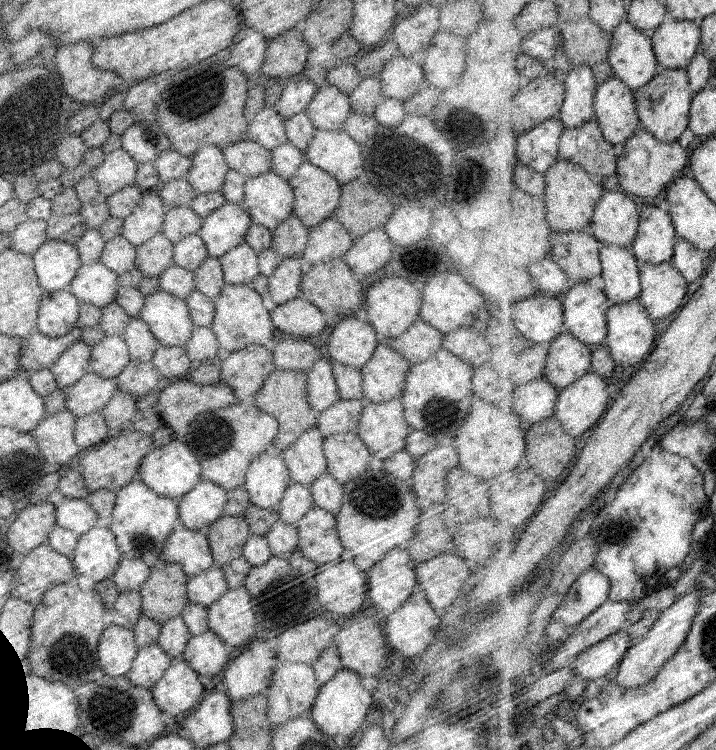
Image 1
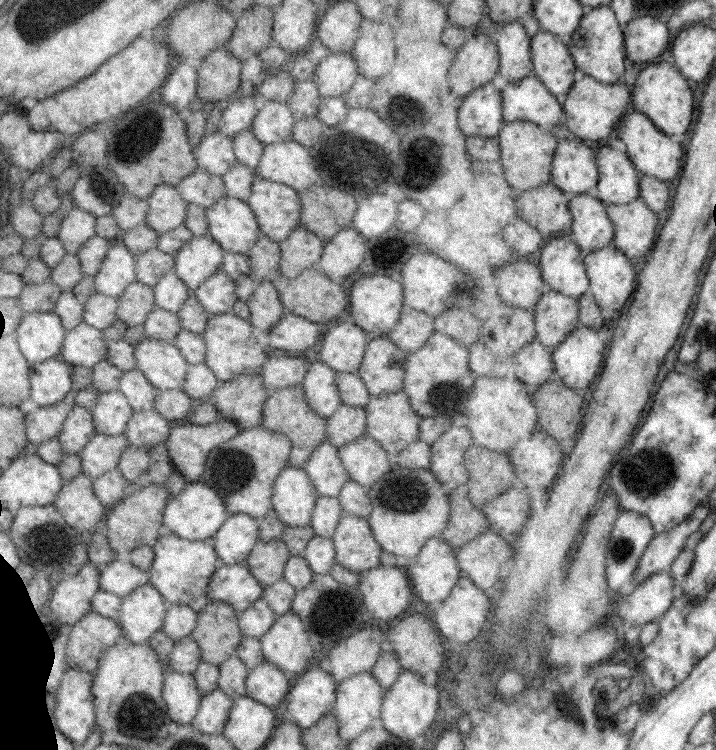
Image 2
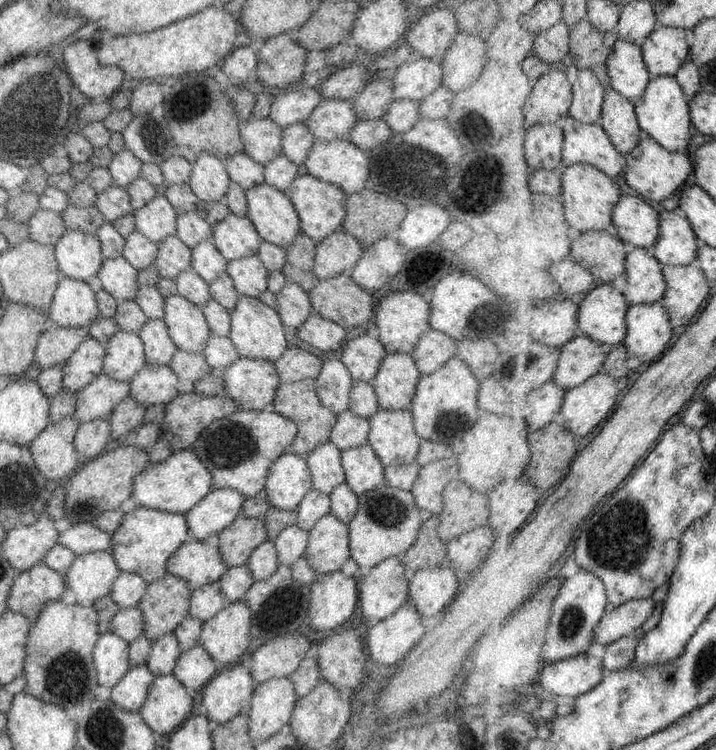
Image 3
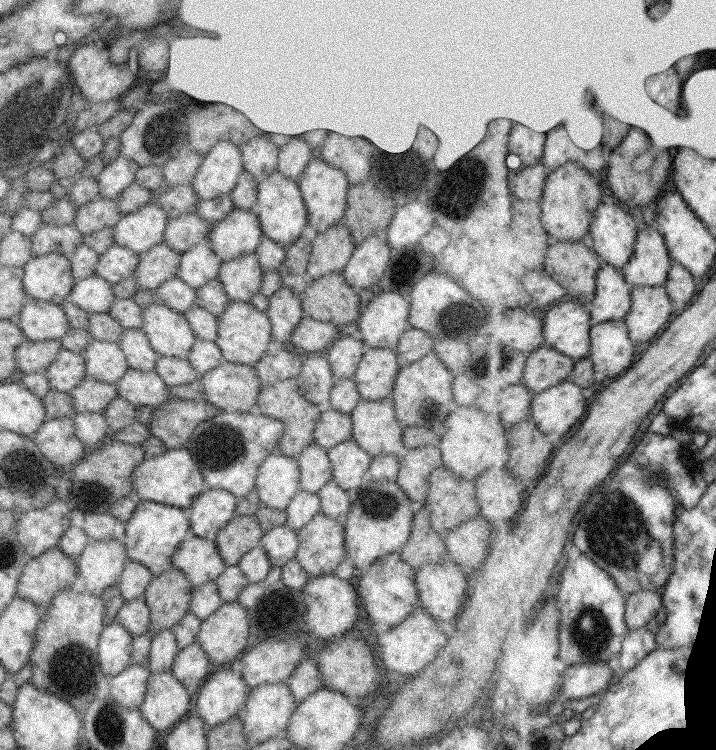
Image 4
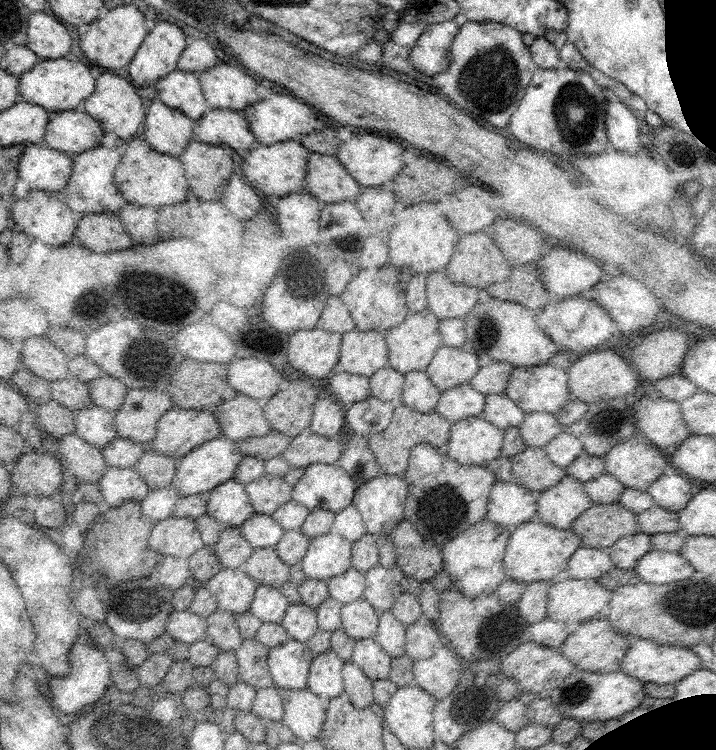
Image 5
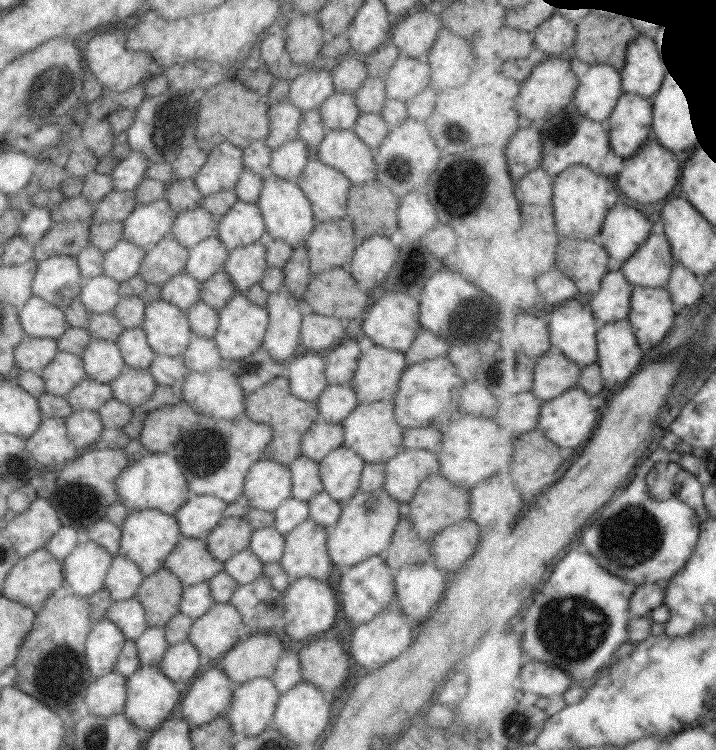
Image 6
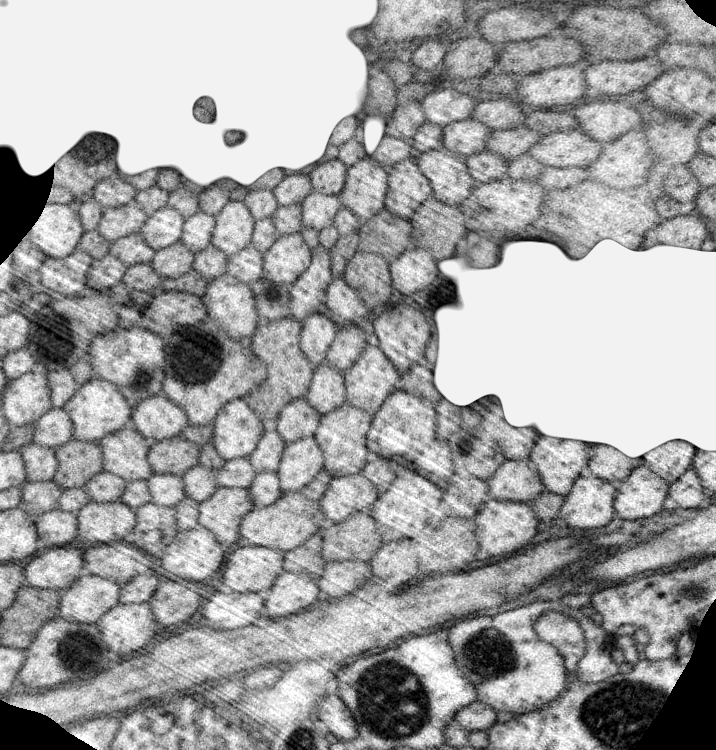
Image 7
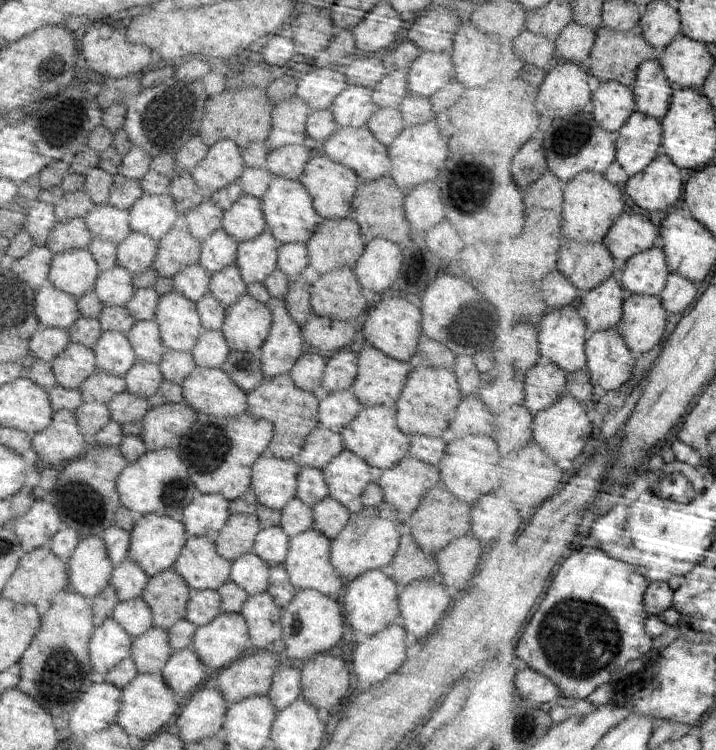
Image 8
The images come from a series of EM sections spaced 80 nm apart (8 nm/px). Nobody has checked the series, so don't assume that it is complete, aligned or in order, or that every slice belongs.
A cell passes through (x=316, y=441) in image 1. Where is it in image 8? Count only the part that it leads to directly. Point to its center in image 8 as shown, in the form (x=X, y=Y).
(x=311, y=487)

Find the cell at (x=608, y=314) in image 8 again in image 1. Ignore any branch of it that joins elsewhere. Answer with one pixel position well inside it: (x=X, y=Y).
(x=622, y=279)

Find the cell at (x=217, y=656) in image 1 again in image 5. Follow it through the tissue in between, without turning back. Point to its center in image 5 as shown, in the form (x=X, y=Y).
(x=671, y=491)

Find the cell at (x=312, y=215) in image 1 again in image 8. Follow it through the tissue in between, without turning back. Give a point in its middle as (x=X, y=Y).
(x=331, y=185)

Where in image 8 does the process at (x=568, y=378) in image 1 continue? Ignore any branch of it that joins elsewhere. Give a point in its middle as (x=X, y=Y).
(x=547, y=384)

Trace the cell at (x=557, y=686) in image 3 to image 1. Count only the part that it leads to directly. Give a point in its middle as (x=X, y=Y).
(x=602, y=660)

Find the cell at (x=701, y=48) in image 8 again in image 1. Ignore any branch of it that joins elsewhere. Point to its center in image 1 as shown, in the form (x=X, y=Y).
(x=678, y=42)

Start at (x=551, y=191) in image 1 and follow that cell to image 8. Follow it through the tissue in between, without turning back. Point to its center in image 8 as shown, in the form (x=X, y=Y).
(x=592, y=204)

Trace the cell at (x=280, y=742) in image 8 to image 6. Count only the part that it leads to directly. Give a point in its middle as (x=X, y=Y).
(x=301, y=714)

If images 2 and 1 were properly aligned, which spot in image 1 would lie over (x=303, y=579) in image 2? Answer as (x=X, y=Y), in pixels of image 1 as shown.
(x=259, y=561)

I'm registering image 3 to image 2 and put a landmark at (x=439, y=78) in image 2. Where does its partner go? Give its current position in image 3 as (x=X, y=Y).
(x=514, y=104)

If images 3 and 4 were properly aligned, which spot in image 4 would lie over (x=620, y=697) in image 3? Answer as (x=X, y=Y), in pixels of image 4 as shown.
(x=643, y=690)

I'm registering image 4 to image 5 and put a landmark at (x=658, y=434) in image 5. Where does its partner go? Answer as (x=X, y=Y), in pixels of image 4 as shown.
(x=250, y=662)

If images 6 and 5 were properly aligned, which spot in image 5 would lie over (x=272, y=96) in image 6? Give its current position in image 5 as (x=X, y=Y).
(x=94, y=499)

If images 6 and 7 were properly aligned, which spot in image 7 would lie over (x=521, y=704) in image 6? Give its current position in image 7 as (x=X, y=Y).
(x=316, y=727)

